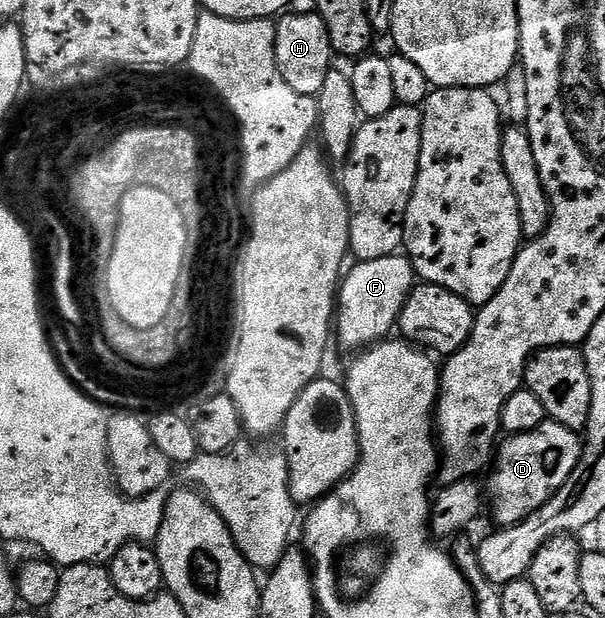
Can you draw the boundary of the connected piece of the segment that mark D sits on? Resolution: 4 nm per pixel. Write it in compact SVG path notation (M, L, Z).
M549 419L532 431L515 433L505 439L506 442L503 440L497 446L490 489L488 485L488 497L494 500L494 521L498 527L520 523L544 507L544 503L564 487L582 458L583 438L575 430Z

